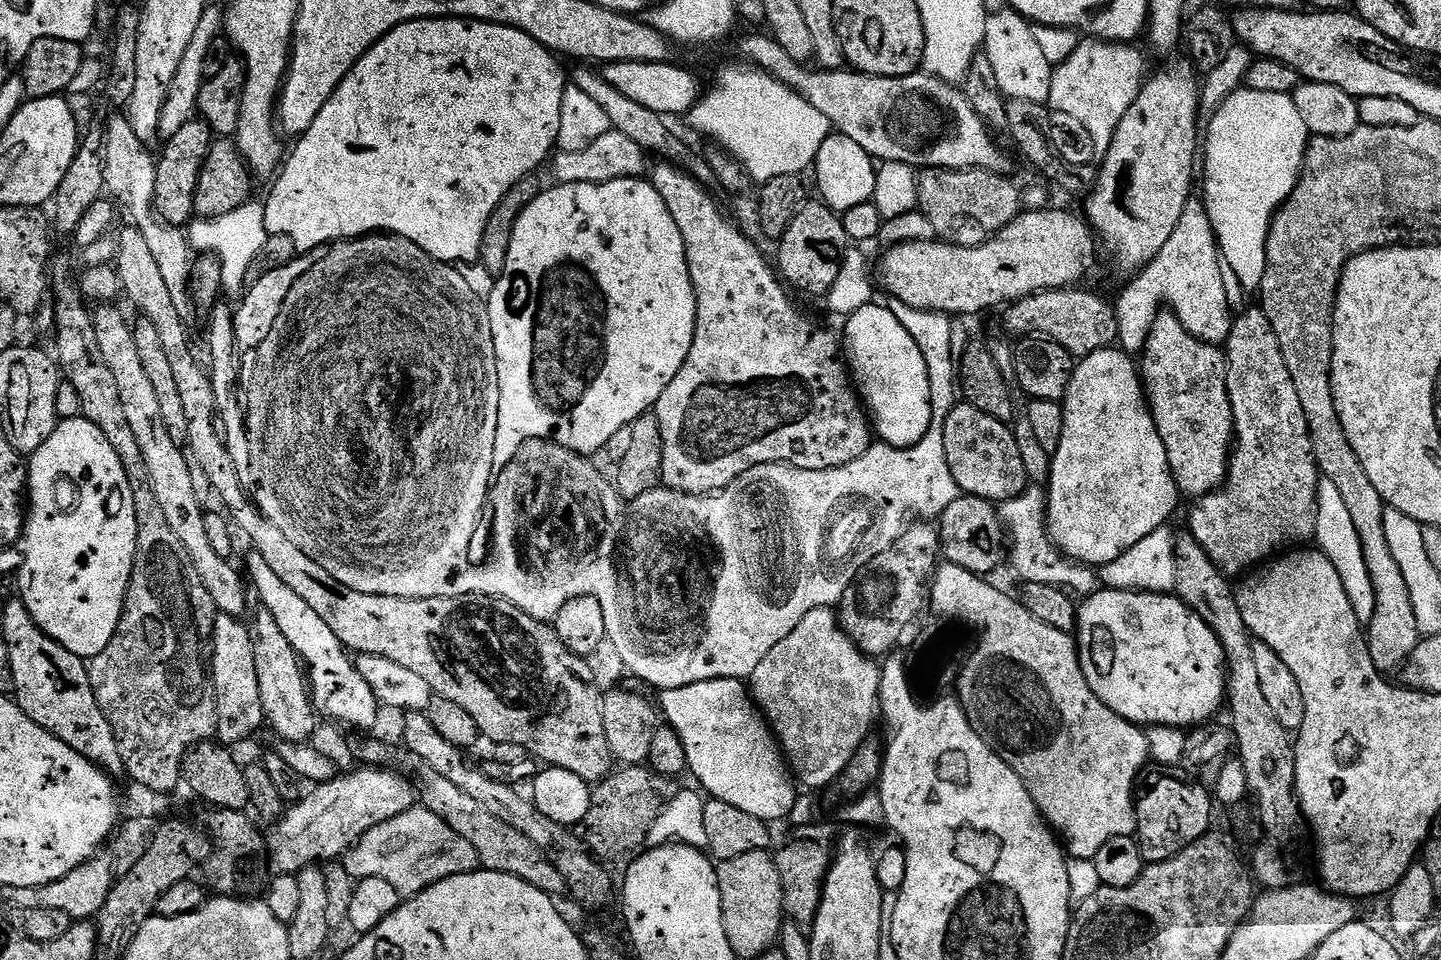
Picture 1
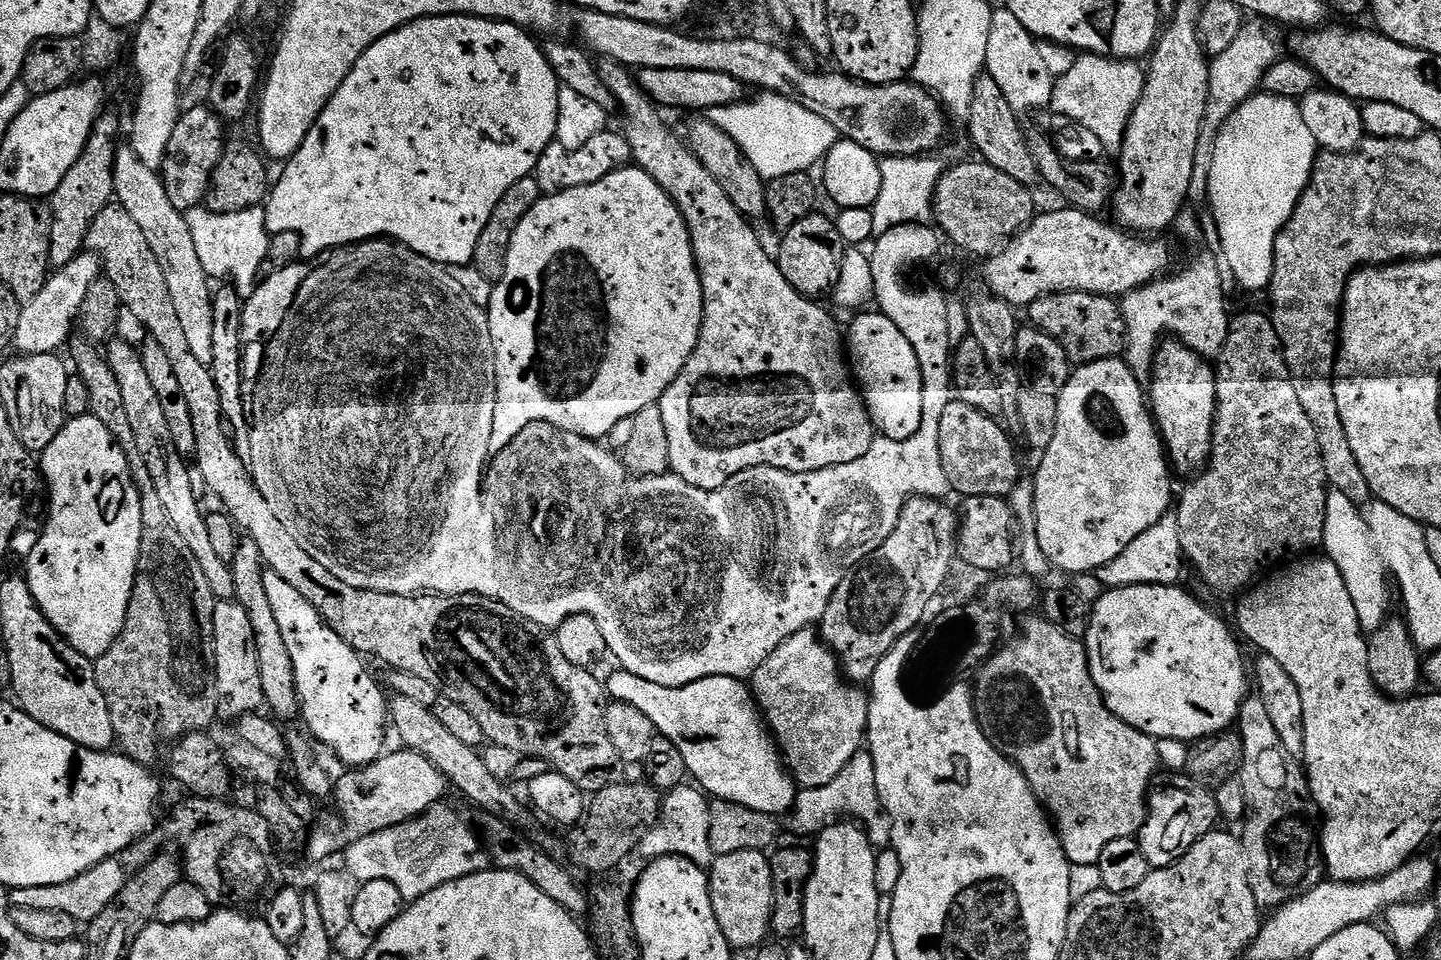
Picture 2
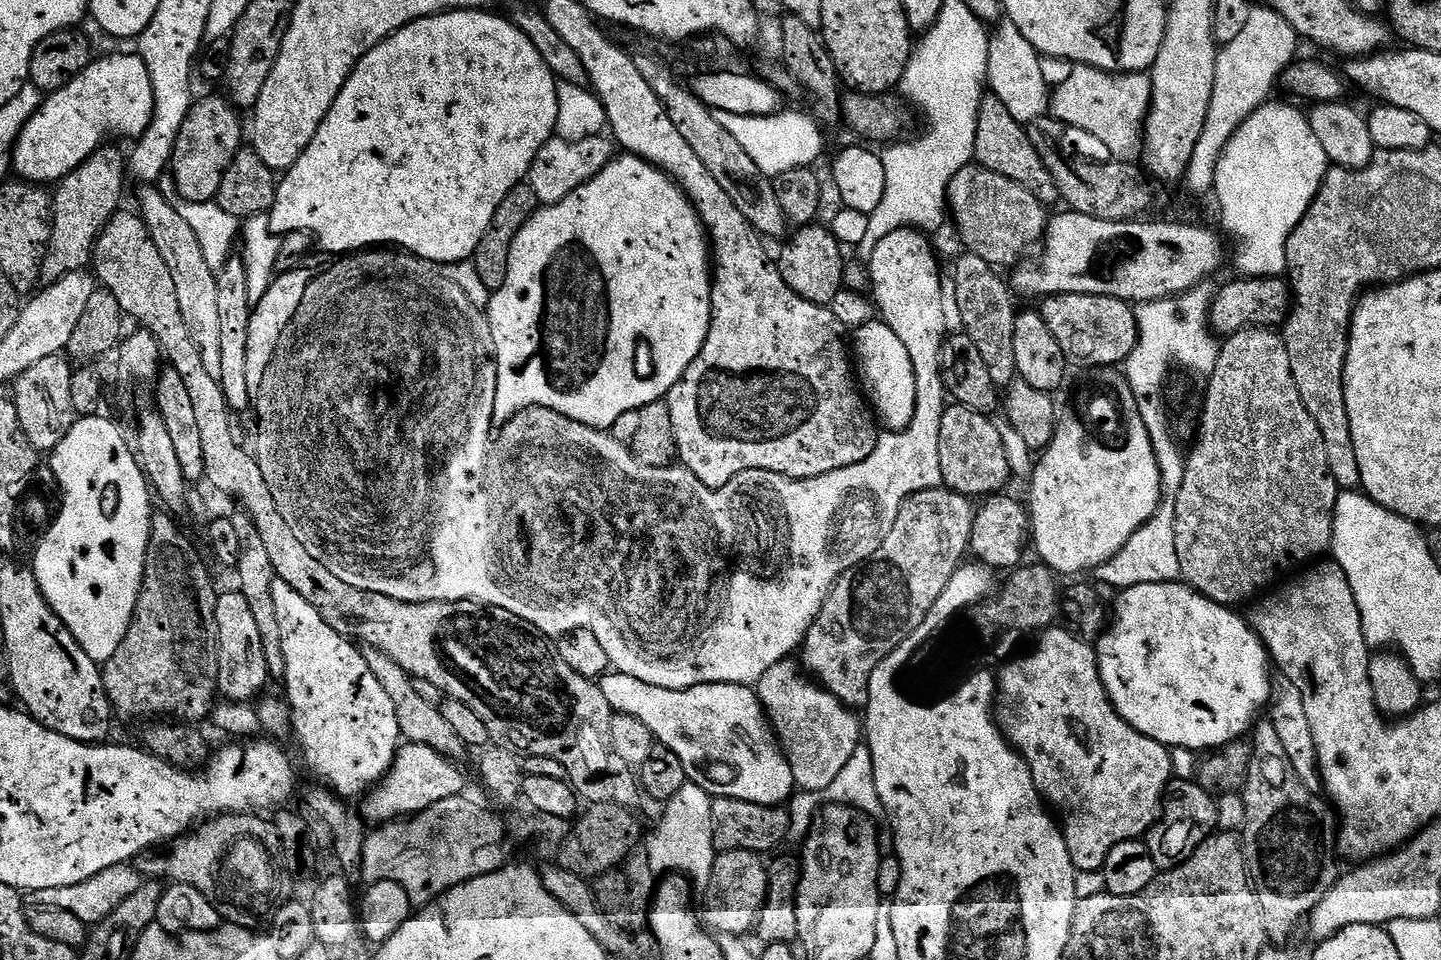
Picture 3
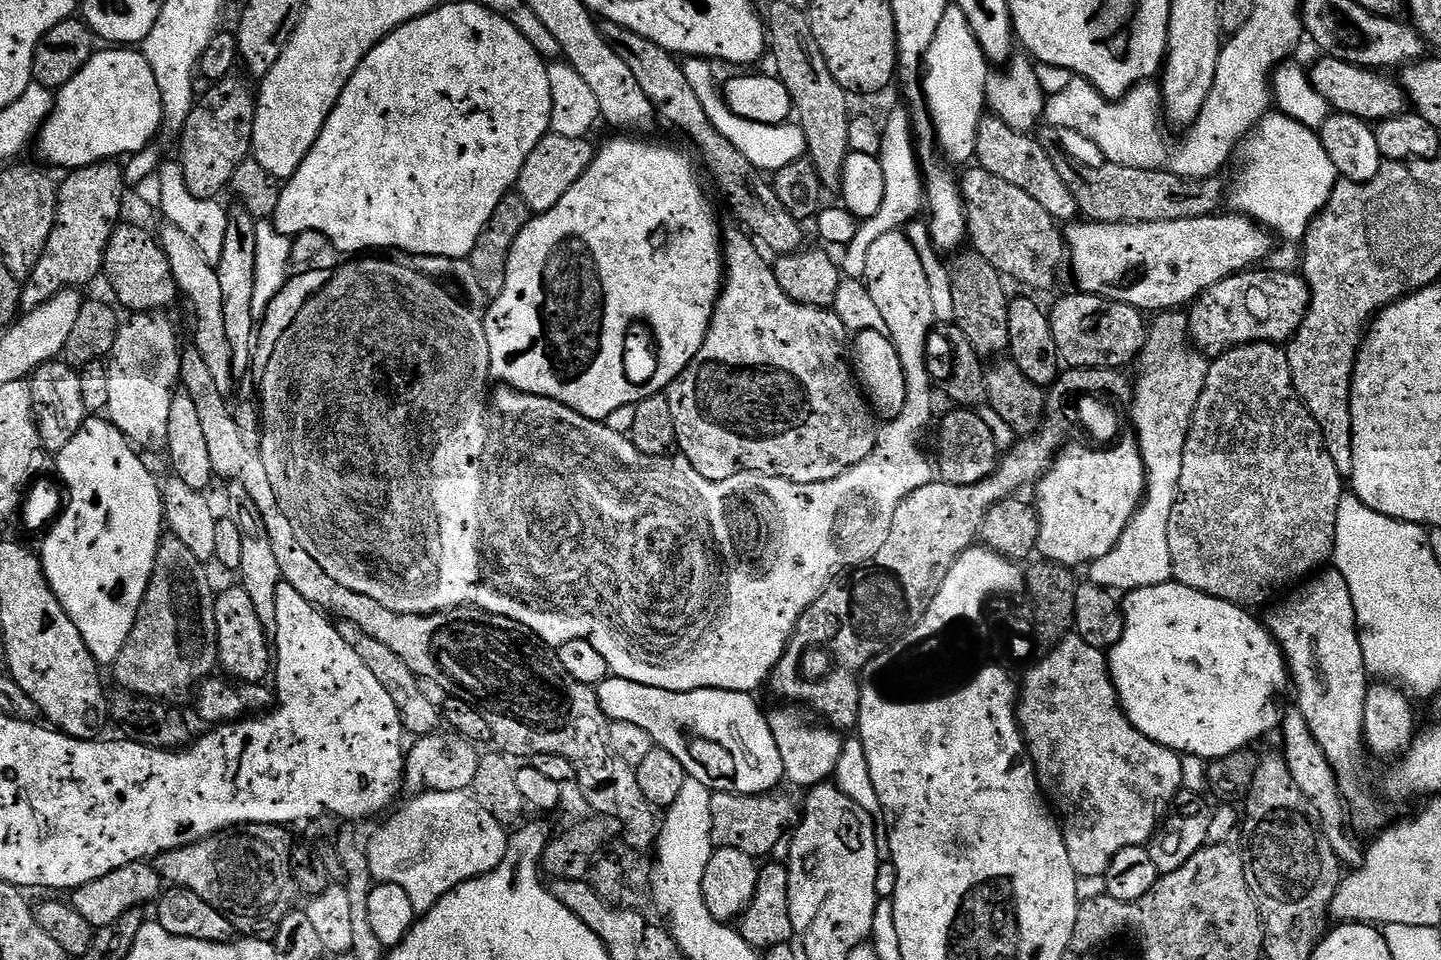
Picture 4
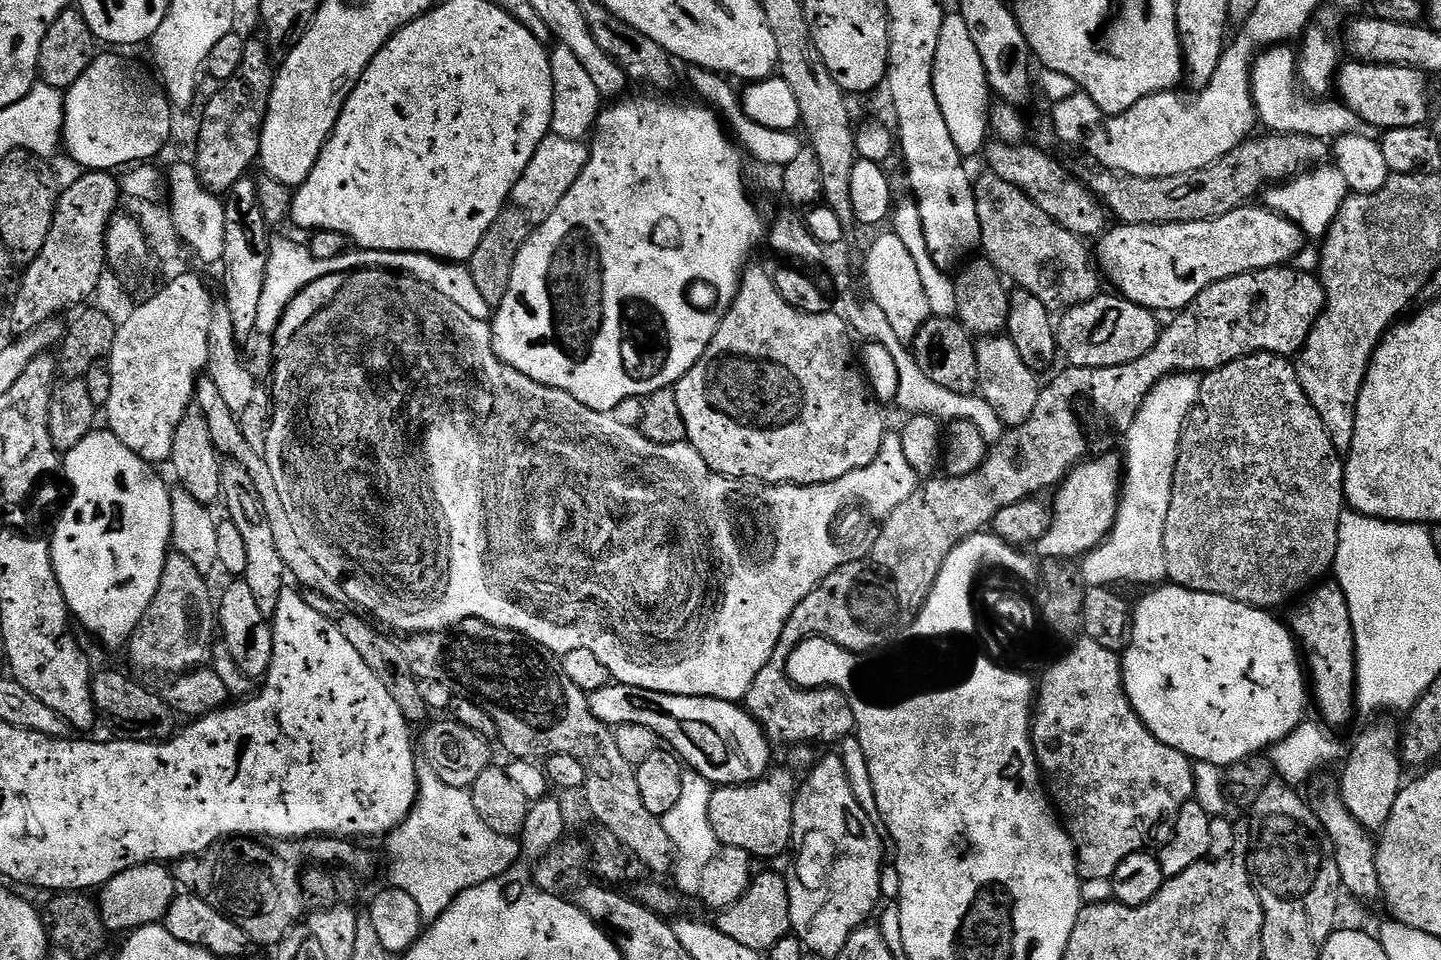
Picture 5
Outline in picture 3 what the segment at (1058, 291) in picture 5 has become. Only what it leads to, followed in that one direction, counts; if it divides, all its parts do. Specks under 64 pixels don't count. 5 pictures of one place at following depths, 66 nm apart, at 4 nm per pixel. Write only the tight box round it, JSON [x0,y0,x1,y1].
[946,162,1050,266]

